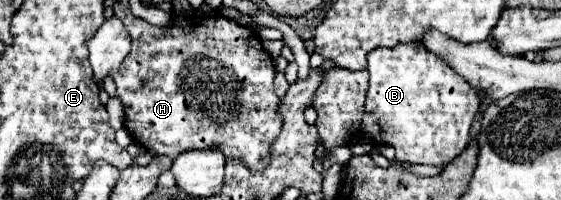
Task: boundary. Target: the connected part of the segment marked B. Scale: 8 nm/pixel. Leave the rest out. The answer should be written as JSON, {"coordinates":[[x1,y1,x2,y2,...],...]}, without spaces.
{"coordinates":[[408,42,368,54,370,90,362,132,376,144,392,144,398,162,446,166,466,148,470,126,480,110,480,92,422,44]]}

